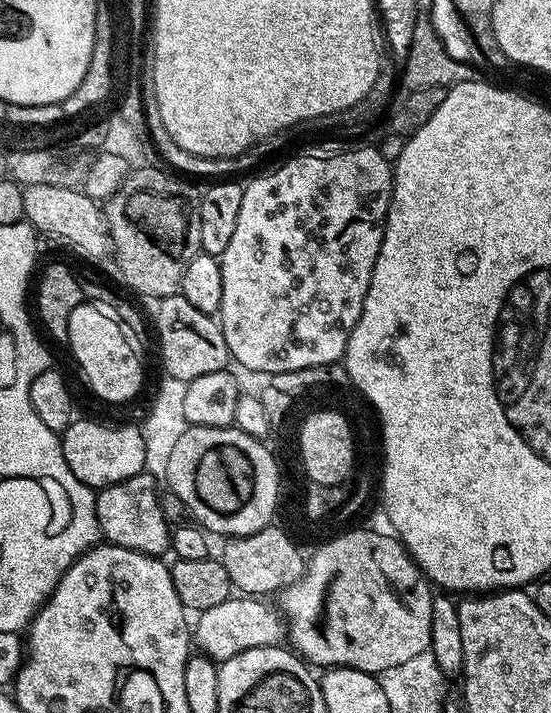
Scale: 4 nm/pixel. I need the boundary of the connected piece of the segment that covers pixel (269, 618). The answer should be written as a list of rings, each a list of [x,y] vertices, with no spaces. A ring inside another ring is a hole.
[[[230,598],[219,606],[199,613],[194,620],[194,644],[203,655],[223,662],[255,648],[271,648],[279,645],[286,636],[286,621],[275,607],[260,598]]]

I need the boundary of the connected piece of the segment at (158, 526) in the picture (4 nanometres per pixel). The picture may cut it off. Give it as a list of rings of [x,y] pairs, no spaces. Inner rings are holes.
[[[141,474],[95,493],[98,526],[107,543],[145,552],[148,556],[160,556],[169,551],[170,525],[160,505],[161,489],[156,489],[156,484],[157,477]]]

